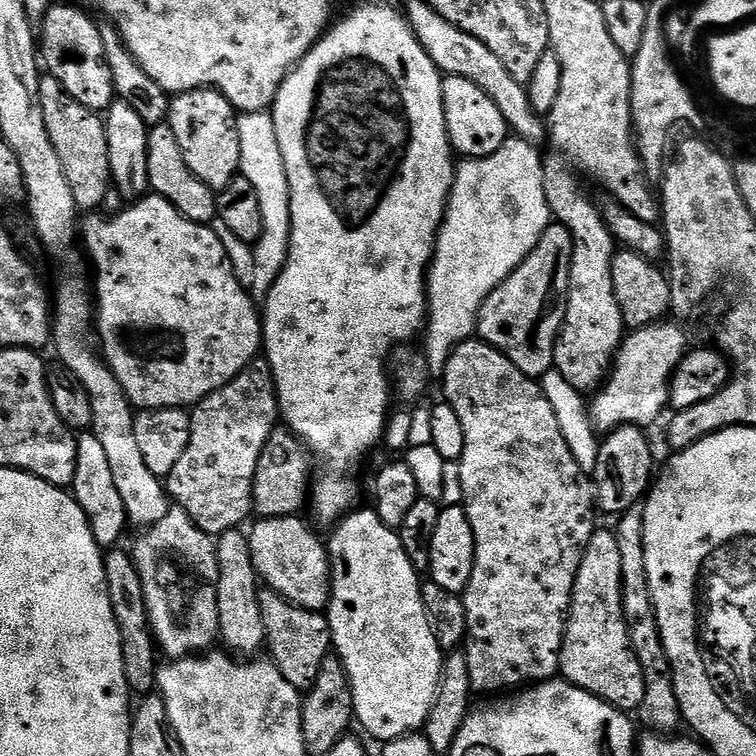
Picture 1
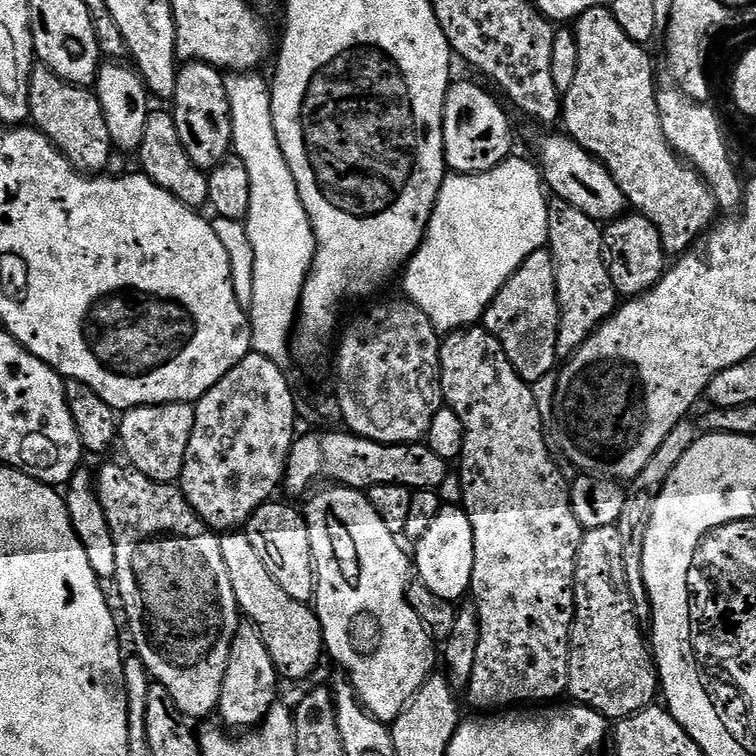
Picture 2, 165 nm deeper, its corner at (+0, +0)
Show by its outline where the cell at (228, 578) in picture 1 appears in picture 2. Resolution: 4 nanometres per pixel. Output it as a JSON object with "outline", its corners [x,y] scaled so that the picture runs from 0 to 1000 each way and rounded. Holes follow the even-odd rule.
{"outline":[[[319,823],[304,854],[304,876],[299,876],[299,897],[294,902],[288,947],[298,952],[295,956],[303,964],[337,964],[348,958],[352,944],[366,930],[365,899],[368,890],[357,870],[357,860],[352,860],[352,849],[347,849],[347,839],[341,839],[333,825]]]}

